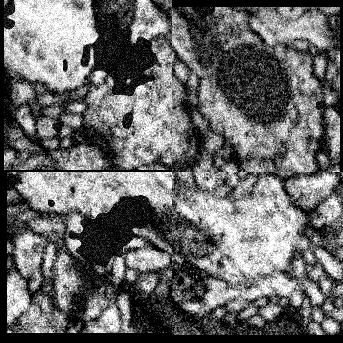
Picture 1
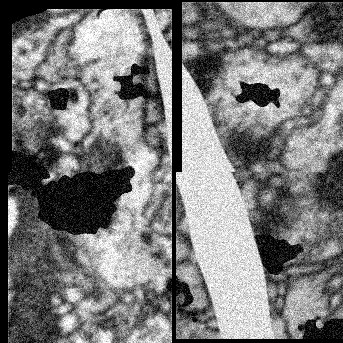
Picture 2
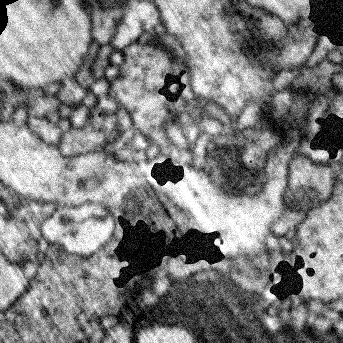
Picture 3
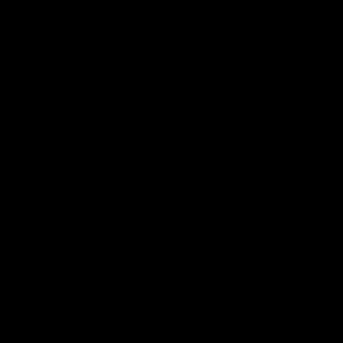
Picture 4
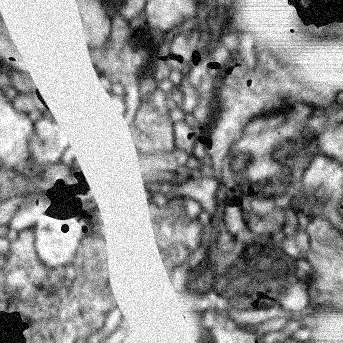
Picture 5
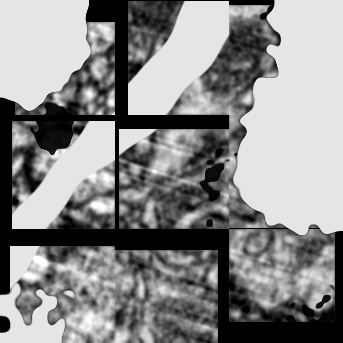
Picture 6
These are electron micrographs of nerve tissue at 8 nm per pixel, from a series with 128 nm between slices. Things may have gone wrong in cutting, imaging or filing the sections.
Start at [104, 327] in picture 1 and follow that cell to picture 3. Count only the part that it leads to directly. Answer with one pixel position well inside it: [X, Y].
[118, 340]

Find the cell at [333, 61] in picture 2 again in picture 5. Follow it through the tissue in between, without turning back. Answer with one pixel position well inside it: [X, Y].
[168, 8]

